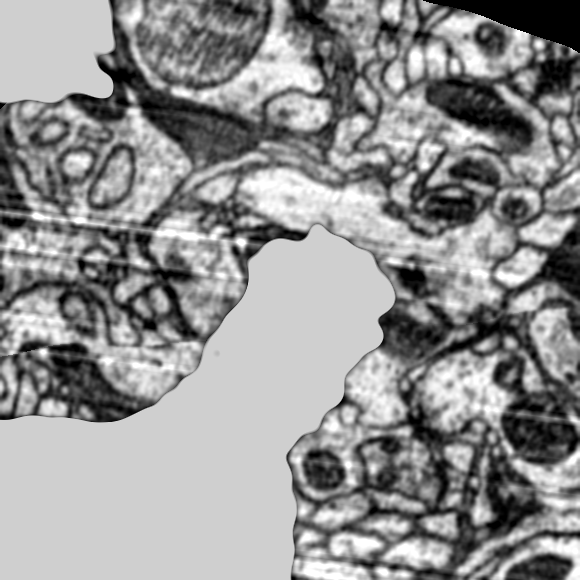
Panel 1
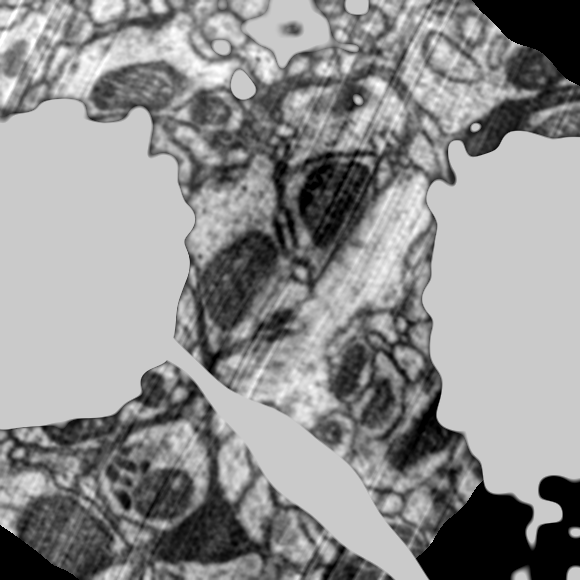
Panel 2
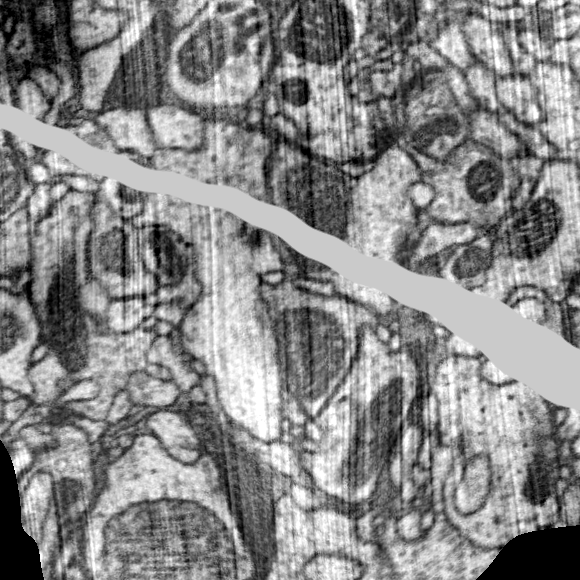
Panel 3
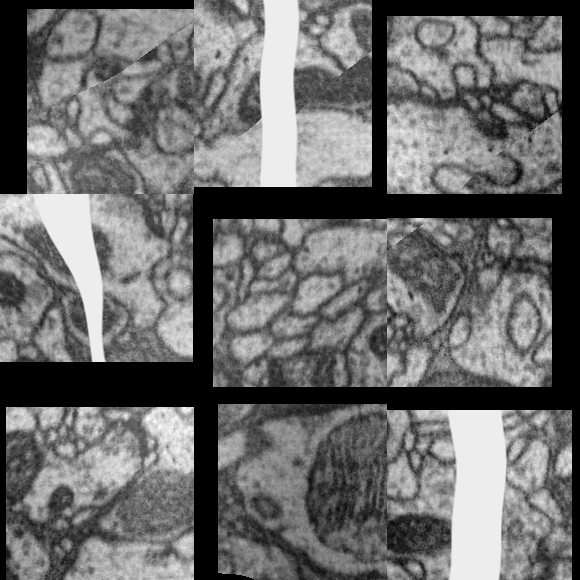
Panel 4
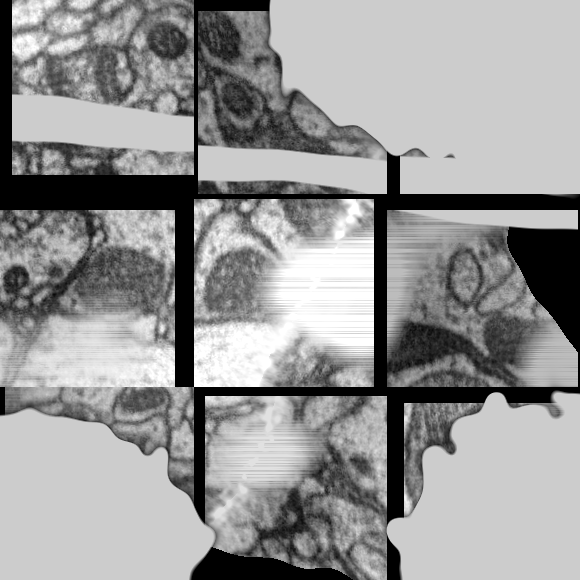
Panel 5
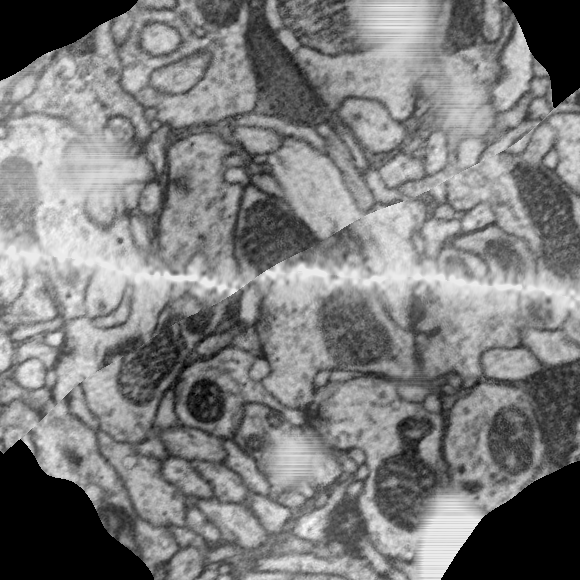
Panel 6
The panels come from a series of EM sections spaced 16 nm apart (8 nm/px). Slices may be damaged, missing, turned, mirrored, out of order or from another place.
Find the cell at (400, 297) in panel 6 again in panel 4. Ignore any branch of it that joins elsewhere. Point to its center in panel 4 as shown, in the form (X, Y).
(187, 546)

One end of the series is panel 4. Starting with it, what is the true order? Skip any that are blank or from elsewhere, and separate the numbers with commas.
4, 5, 3, 2, 1, 6

